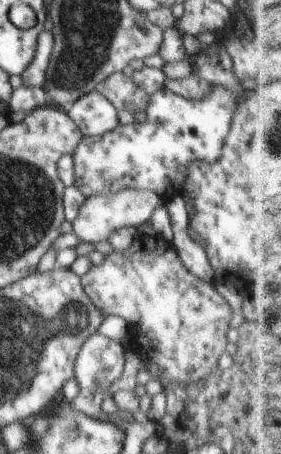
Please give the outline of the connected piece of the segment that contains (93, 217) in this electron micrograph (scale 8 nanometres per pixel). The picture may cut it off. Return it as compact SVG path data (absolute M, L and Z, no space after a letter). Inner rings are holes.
M124 188L113 193L96 194L87 198L80 208L77 218L72 222L73 233L79 240L90 244L106 241L115 230L137 229L150 219L158 206L164 204L165 202L150 190Z

